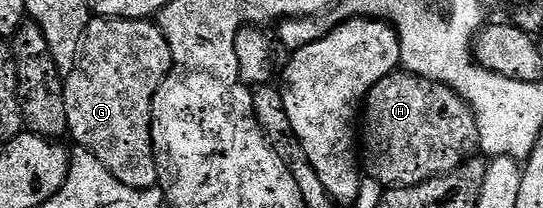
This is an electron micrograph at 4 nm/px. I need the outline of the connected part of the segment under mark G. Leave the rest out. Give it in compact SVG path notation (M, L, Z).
M92 17L84 31L74 69L67 72L64 79L68 135L76 138L77 148L94 153L113 177L130 189L147 191L157 186L156 154L152 148L152 102L171 68L170 45L155 22Z

